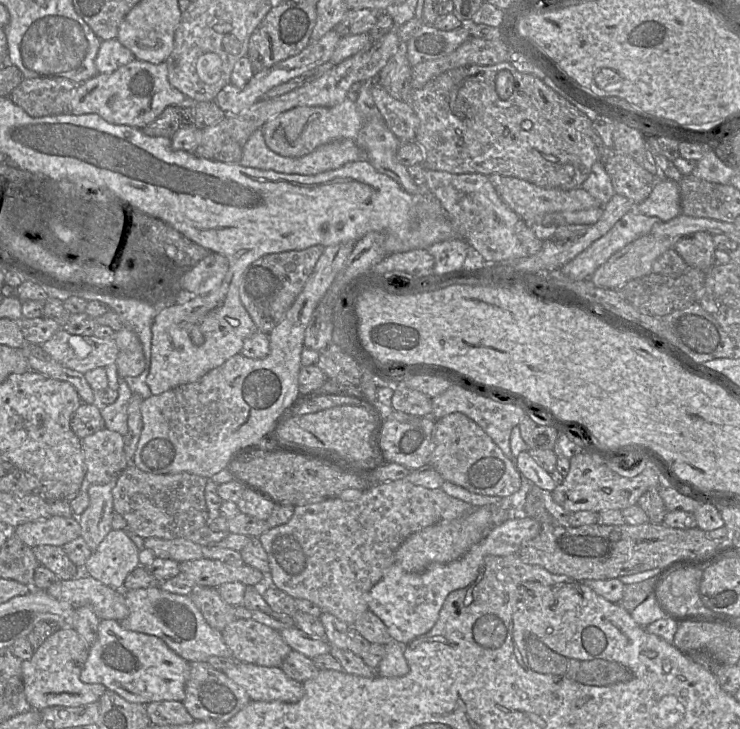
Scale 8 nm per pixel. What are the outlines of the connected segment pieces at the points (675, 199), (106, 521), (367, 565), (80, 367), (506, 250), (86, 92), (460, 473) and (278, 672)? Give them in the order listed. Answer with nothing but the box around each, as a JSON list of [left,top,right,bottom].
[[633,177,681,222],[78,481,115,551],[258,479,478,627],[41,328,119,374],[425,170,544,264],[70,59,186,129],[428,412,521,497],[223,661,304,703]]

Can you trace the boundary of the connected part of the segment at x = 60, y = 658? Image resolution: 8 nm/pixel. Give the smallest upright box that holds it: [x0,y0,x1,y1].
[22,628,107,711]

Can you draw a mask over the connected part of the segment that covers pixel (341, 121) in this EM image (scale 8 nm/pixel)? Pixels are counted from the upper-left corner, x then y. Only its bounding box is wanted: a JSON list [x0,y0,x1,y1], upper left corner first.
[261,98,362,158]

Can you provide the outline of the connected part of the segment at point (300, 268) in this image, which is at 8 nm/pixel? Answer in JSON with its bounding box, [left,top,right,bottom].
[239,245,324,334]

